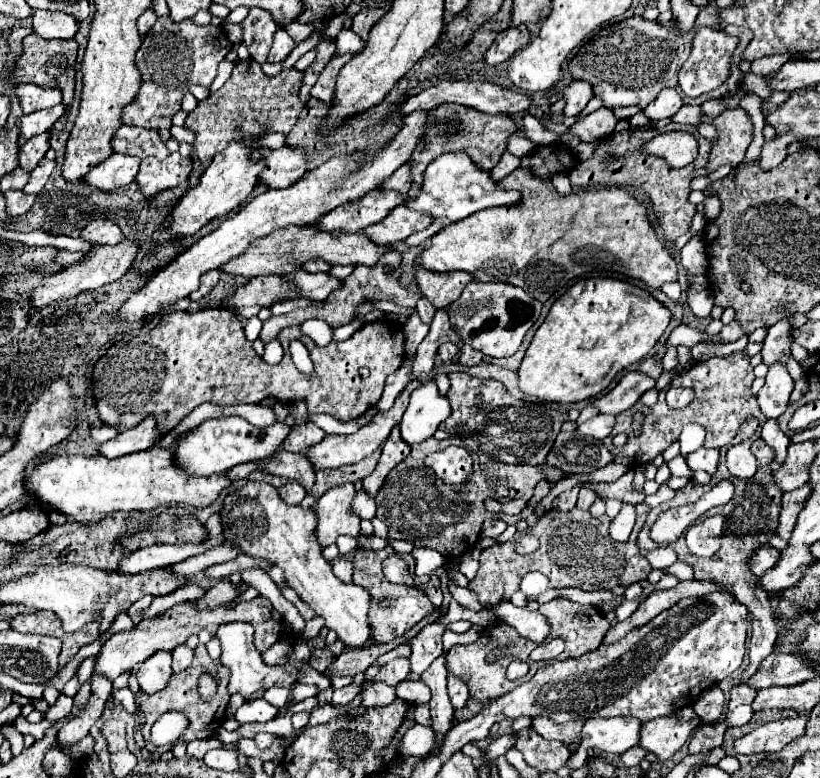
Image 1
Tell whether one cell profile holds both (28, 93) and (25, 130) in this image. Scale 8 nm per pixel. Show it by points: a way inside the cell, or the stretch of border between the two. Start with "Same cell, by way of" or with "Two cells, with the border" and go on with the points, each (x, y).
Two cells, with the border (23, 114), (33, 114), (34, 112), (50, 109), (54, 106), (57, 106), (58, 104), (63, 103)

